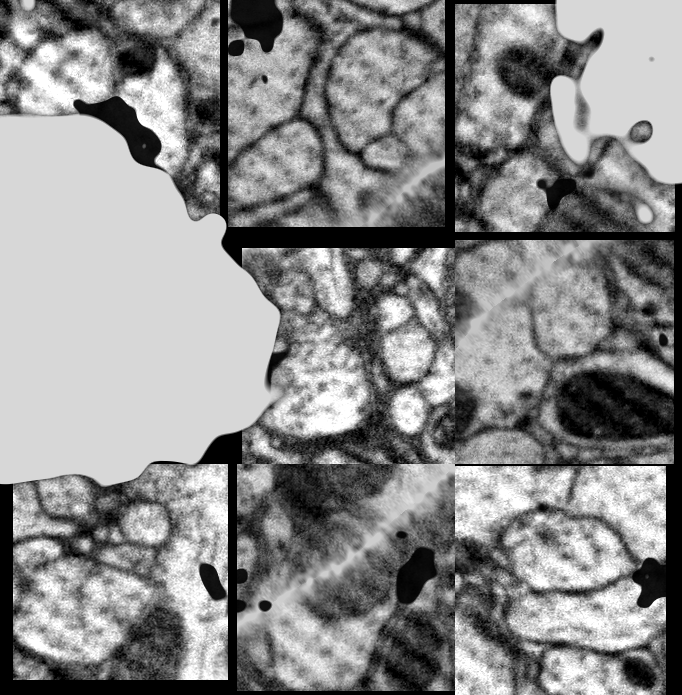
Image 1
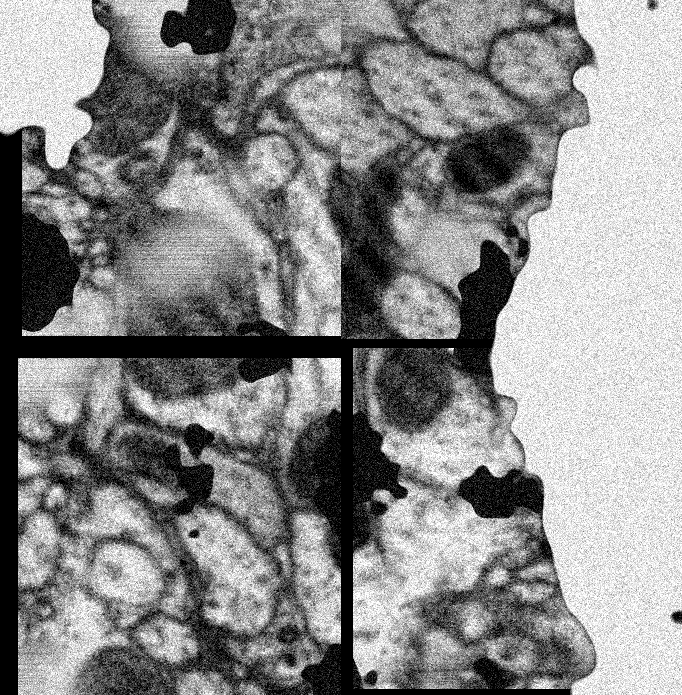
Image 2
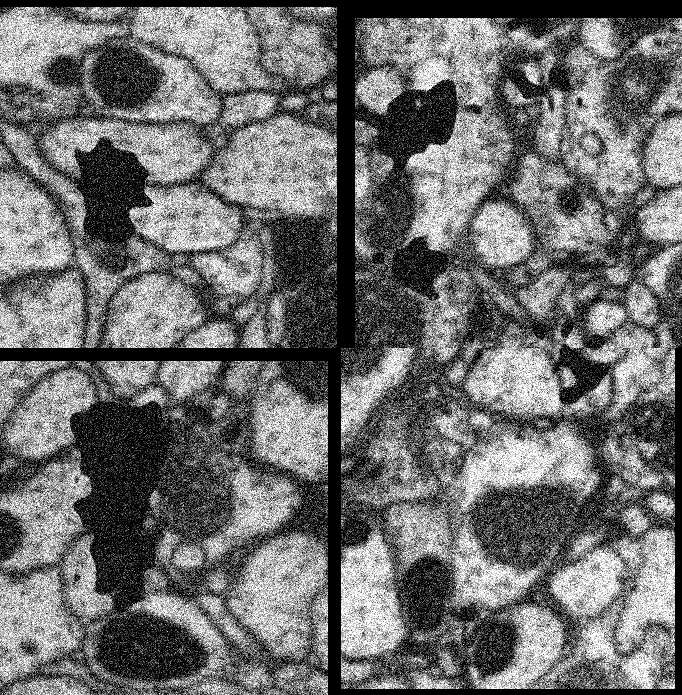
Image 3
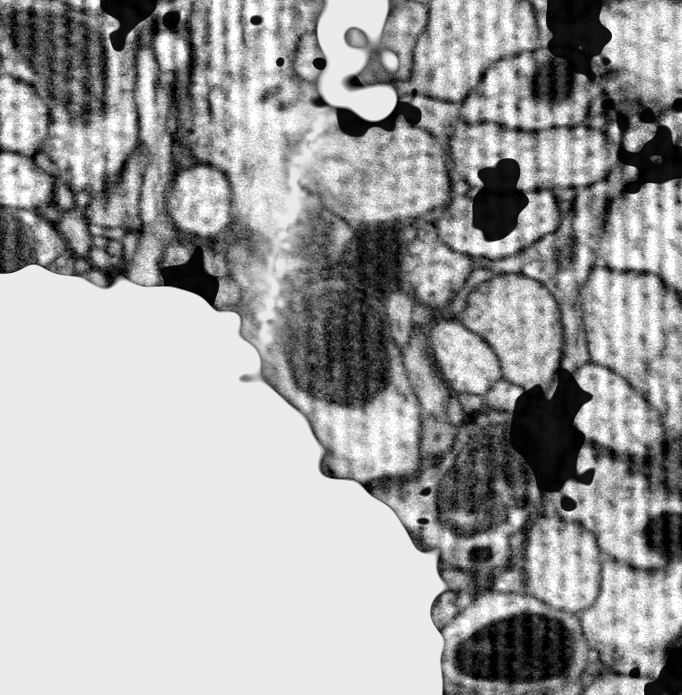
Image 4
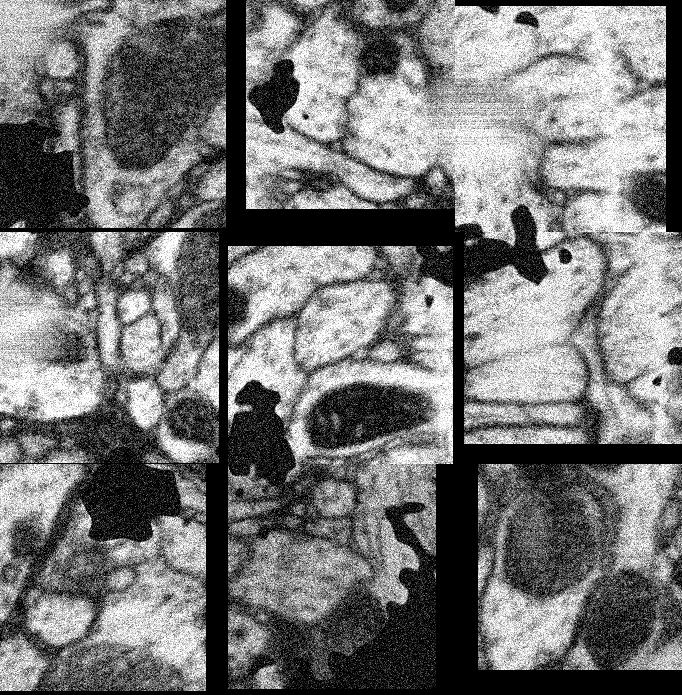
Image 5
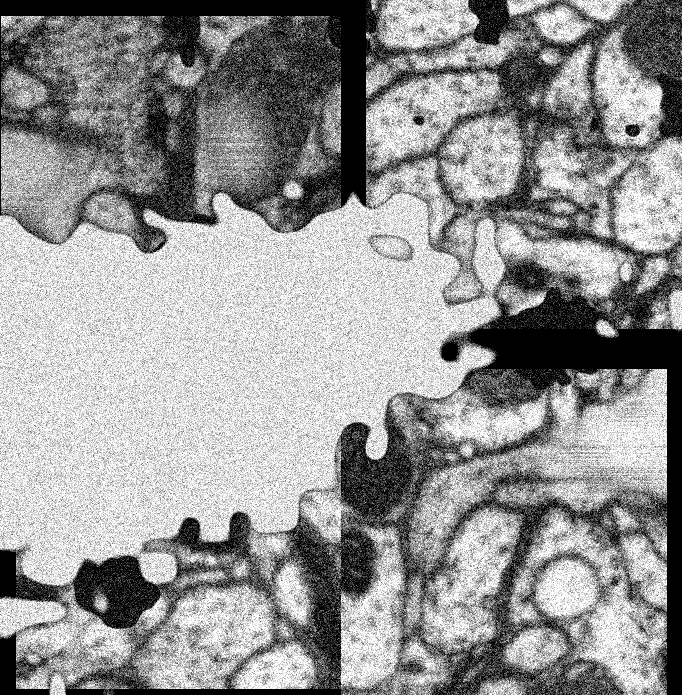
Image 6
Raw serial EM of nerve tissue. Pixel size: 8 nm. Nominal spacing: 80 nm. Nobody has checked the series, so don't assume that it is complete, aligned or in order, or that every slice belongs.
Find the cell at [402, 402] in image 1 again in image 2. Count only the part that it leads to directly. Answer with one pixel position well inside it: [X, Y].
[63, 407]

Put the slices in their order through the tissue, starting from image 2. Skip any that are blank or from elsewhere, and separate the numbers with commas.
2, 6, 5, 1, 4, 3

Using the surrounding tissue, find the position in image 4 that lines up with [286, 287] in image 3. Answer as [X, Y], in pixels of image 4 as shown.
[386, 294]

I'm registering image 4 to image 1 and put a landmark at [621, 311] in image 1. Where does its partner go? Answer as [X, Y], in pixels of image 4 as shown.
[512, 555]

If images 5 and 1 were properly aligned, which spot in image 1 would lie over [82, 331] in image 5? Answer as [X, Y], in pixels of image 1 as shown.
[346, 334]

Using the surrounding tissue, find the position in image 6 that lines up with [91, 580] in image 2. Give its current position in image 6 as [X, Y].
[599, 592]

